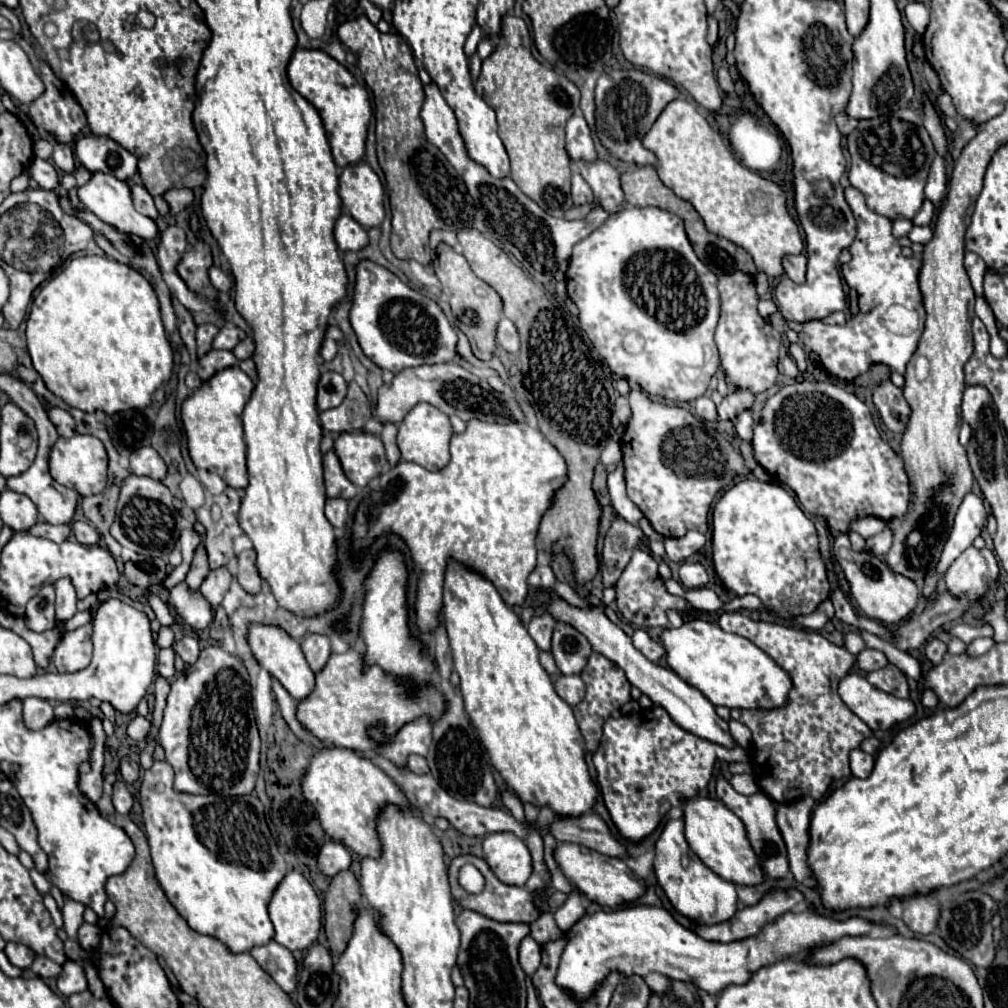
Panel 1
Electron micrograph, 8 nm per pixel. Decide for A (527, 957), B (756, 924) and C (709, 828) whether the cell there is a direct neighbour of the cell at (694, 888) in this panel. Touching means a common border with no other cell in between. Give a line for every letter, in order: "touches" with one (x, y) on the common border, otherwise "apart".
A: apart
B: touches (719, 922)
C: touches (699, 857)

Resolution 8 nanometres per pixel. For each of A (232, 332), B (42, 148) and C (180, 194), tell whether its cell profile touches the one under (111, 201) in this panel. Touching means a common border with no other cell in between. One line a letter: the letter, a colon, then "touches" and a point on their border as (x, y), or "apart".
A: apart
B: apart
C: apart

